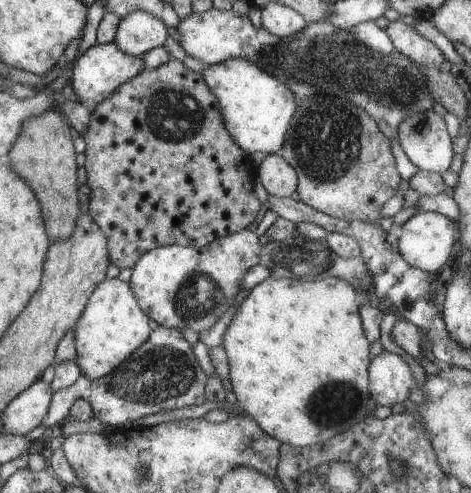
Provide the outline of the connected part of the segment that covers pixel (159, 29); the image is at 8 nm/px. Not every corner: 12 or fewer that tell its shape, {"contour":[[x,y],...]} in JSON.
{"contour":[[133,11],[119,19],[112,42],[137,57],[163,45],[167,26]]}

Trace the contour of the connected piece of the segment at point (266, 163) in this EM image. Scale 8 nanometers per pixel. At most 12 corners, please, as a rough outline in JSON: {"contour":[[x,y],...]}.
{"contour":[[276,152],[263,158],[256,176],[266,192],[289,197],[295,169]]}

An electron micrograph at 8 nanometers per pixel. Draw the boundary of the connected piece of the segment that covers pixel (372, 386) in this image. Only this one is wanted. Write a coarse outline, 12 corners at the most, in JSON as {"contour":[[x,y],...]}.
{"contour":[[381,351],[368,367],[377,405],[407,401],[415,384],[401,357]]}

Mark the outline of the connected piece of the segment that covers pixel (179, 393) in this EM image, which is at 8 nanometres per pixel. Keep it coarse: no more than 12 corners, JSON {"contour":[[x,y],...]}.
{"contour":[[157,327],[115,370],[52,394],[39,439],[77,399],[103,425],[205,400],[177,329]]}

